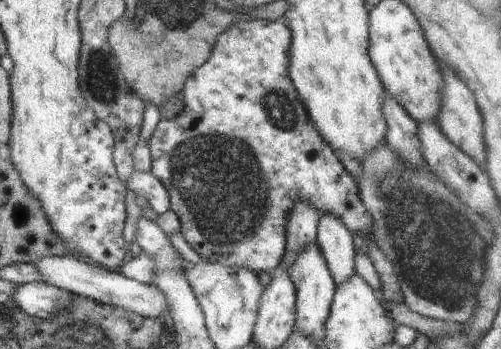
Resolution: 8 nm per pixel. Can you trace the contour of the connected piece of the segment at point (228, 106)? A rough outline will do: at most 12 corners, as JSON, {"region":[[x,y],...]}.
{"region":[[234,23],[148,141],[204,261],[273,274],[298,203],[374,221],[290,79]]}

